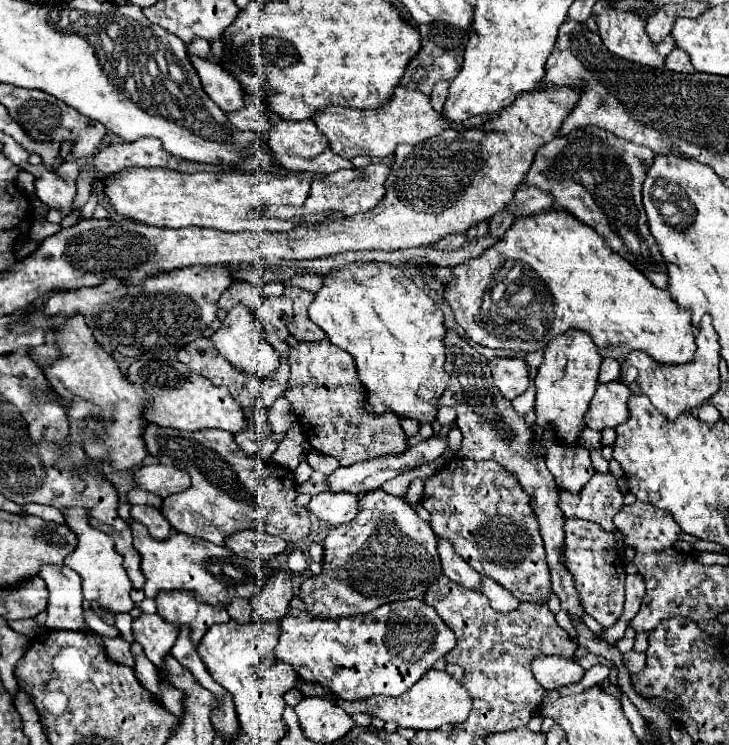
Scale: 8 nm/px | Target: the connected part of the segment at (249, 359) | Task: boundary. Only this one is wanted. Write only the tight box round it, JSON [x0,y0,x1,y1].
[212,303,278,381]

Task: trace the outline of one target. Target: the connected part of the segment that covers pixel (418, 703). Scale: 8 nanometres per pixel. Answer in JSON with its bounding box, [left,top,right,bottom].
[334,669,472,729]

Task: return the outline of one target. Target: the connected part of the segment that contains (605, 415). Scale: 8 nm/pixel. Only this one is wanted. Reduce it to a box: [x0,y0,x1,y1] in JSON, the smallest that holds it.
[584,381,630,431]

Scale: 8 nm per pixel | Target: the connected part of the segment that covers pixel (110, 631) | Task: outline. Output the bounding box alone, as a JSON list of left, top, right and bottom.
[84,609,121,637]

